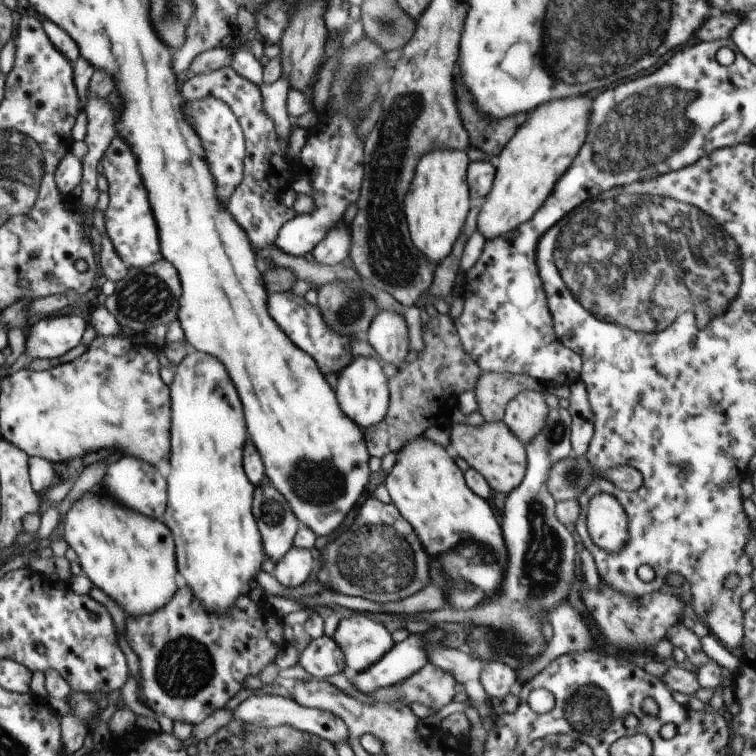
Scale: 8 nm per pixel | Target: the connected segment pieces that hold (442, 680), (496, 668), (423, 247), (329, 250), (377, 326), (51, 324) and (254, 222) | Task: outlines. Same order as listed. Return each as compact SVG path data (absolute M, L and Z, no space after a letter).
M429 662L410 678L386 688L379 688L368 695L372 702L399 702L408 706L418 702L428 708L440 710L453 701L456 682L450 673Z
M484 662L480 680L490 698L502 700L506 694L517 689L517 672L502 662Z
M431 150L418 161L405 196L404 212L413 244L435 266L452 250L465 226L471 201L467 181L468 165L466 150Z
M340 222L313 248L312 254L316 263L335 265L349 256L350 249L351 226Z
M382 309L375 315L364 335L378 353L381 363L393 364L395 370L403 365L408 354L408 327L401 314Z
M54 316L41 318L27 335L25 354L30 360L60 358L76 348L89 325L80 316Z
M224 67L216 72L212 71L208 74L196 75L182 86L182 94L186 100L200 100L206 97L214 97L222 102L225 102L236 115L238 122L243 130L245 138L245 154L243 160L243 179L240 184L233 190L228 202L228 212L236 218L236 222L246 230L250 242L254 244L254 248L266 249L275 244L276 237L280 229L286 222L292 220L296 215L296 211L292 207L288 207L280 201L278 193L280 189L288 188L292 175L290 173L290 163L288 154L284 148L280 147L279 138L275 131L275 122L272 117L269 117L263 109L263 96L261 95L260 87L247 78L242 78L232 67Z

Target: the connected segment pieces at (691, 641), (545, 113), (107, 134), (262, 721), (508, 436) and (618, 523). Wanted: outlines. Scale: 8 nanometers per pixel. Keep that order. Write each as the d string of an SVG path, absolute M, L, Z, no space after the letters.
M682 622L673 624L670 628L667 628L665 638L668 639L673 646L681 648L688 657L688 660L700 668L701 666L711 663L713 660L706 655L701 648L701 640L698 636L688 629Z
M588 96L550 99L547 103L542 103L531 111L530 118L518 127L502 152L489 160L495 165L495 179L491 191L484 198L477 218L477 230L486 240L510 234L519 224L528 222L544 204L556 181L568 170L586 140L588 122L590 122L590 106L592 106L592 98Z
M88 97L82 110L88 118L85 143L88 153L81 159L83 179L81 180L82 195L79 204L84 215L90 215L96 208L101 193L96 185L98 178L98 162L104 156L112 139L118 136L118 123L114 120L114 112L104 99Z
M282 695L251 696L242 702L234 710L234 720L252 723L255 726L281 727L288 725L297 728L303 733L313 734L330 741L334 746L336 743L349 740L349 732L345 722L338 716L328 711L311 709L300 706L294 699L287 699Z
M502 421L488 422L479 426L456 423L450 425L450 449L455 456L466 460L477 470L496 492L510 494L524 478L527 469L527 452L520 439Z
M612 495L592 497L587 512L587 529L593 543L615 555L629 541L629 520L622 505Z

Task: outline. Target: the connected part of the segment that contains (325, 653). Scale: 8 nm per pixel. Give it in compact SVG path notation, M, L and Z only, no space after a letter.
M333 638L312 639L301 653L298 663L314 679L328 678L338 672L347 672L345 656Z

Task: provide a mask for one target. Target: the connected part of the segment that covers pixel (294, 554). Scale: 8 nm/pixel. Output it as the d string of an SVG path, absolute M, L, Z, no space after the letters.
M292 547L277 563L273 575L289 589L302 586L315 567L314 551Z

